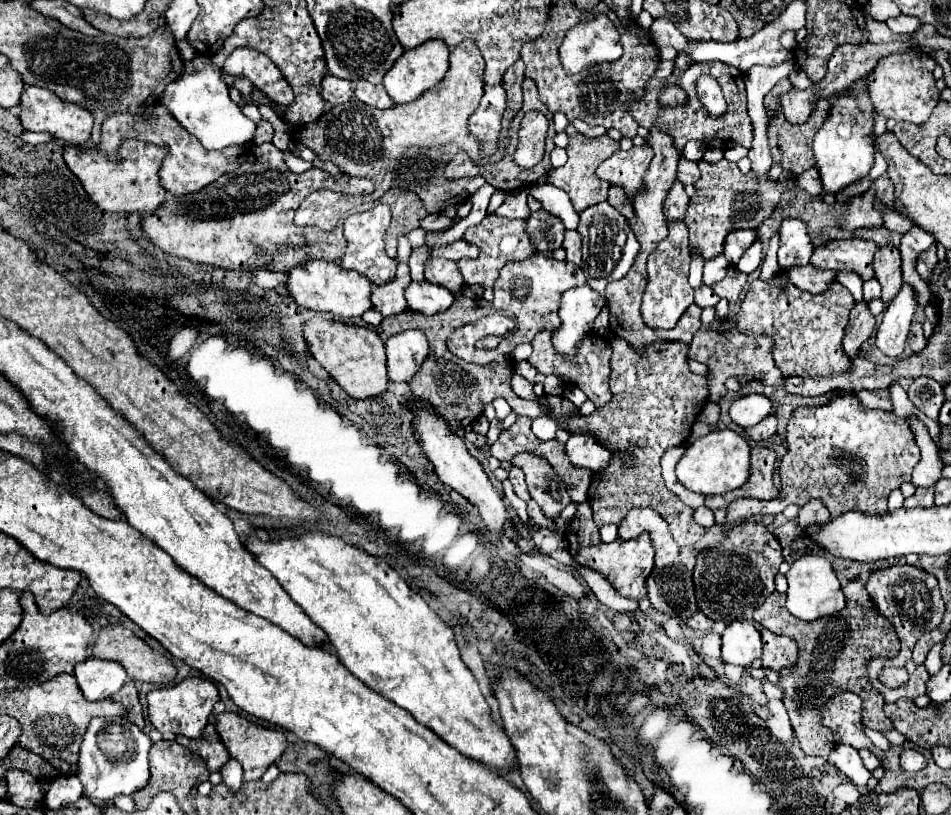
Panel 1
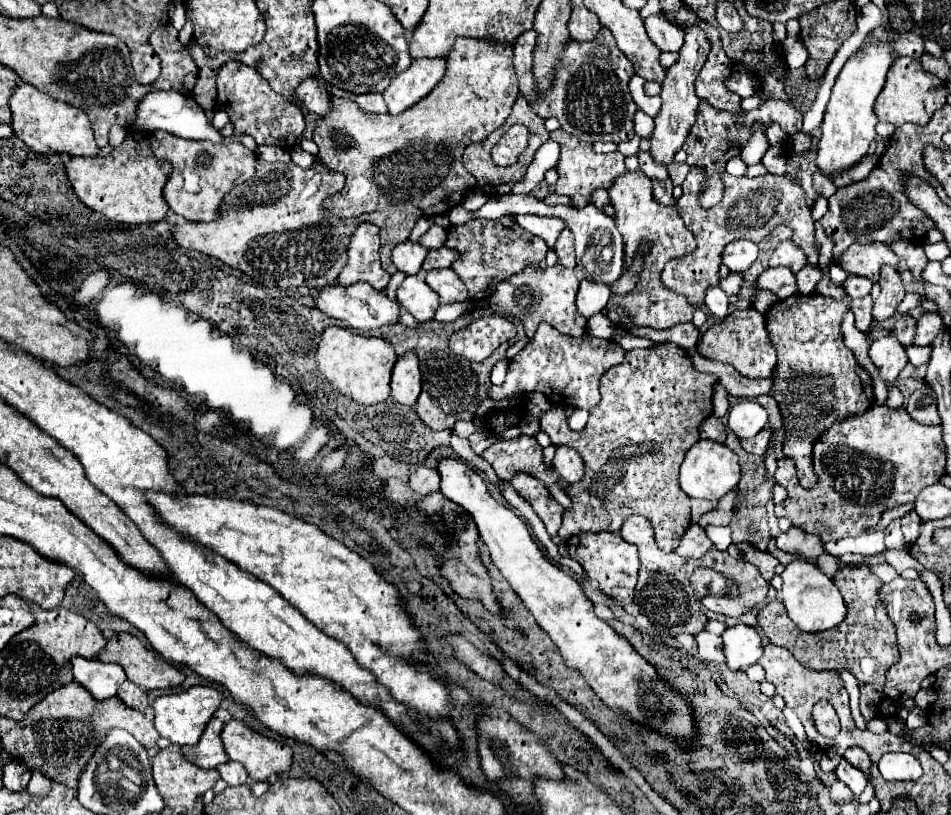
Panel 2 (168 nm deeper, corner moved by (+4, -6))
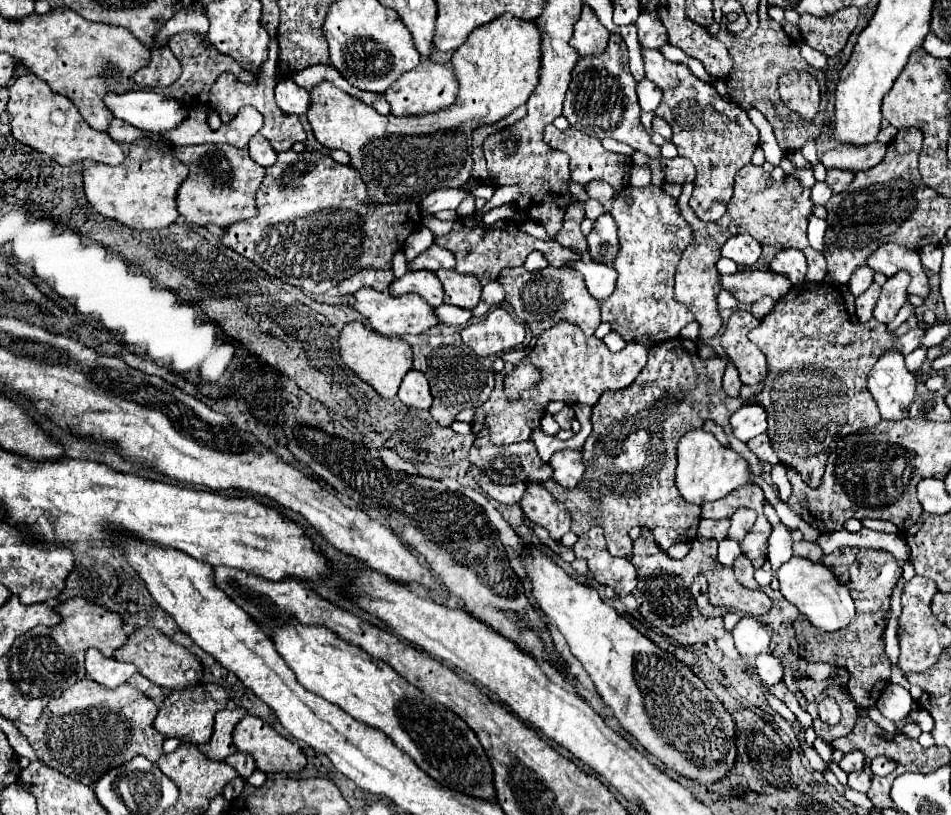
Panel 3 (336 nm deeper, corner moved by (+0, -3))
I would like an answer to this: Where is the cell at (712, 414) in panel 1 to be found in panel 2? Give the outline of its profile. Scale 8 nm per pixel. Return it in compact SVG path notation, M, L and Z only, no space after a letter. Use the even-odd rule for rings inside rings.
M717 384L715 386L715 394L713 394L713 414L717 416L717 418L723 418L723 414L727 412L727 408L729 408L729 400L727 400L727 392L725 392L725 388L721 386L721 384Z

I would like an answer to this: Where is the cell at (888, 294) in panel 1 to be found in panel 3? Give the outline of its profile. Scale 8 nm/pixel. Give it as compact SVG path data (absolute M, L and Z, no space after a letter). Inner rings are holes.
M899 271L895 277L889 277L887 283L883 285L881 297L875 305L873 317L879 323L889 323L893 321L893 317L897 315L897 311L903 307L903 303L907 301L907 285L911 283L909 275L905 271Z

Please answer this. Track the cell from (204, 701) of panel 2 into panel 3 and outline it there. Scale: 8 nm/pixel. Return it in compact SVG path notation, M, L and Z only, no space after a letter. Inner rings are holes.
M197 685L195 689L173 691L161 705L155 717L155 729L165 737L177 737L185 743L209 743L213 733L213 717L227 707L227 691L221 685Z

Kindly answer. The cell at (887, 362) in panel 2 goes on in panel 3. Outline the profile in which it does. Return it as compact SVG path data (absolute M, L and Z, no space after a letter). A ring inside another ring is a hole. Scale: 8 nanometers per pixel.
M887 351L869 371L867 389L877 401L881 419L901 421L907 407L915 399L917 379L905 367L905 357L899 351Z

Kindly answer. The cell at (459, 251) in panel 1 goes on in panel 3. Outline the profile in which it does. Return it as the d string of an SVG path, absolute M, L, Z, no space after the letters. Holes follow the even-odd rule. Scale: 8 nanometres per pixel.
M431 245L427 251L423 251L421 255L417 255L415 259L411 259L407 263L407 267L411 271L417 269L429 269L429 271L439 271L439 269L455 269L455 257L451 251L439 247L439 245Z

